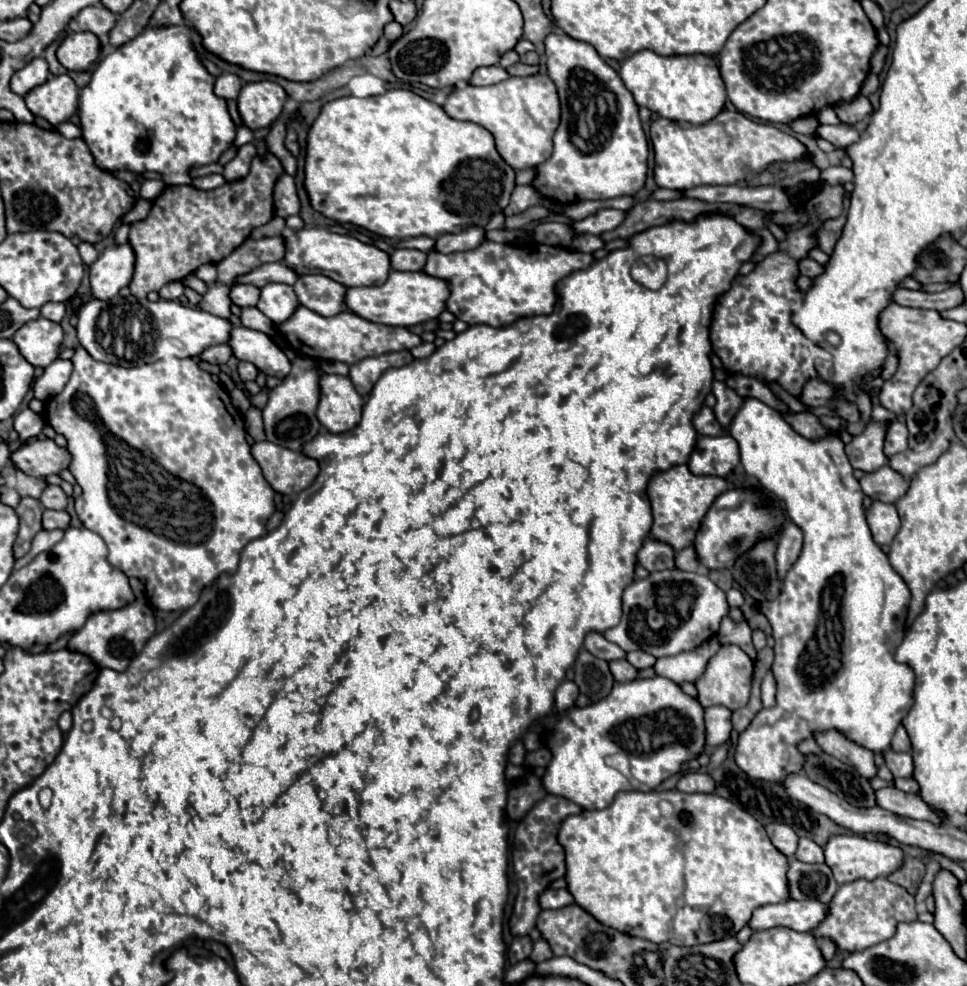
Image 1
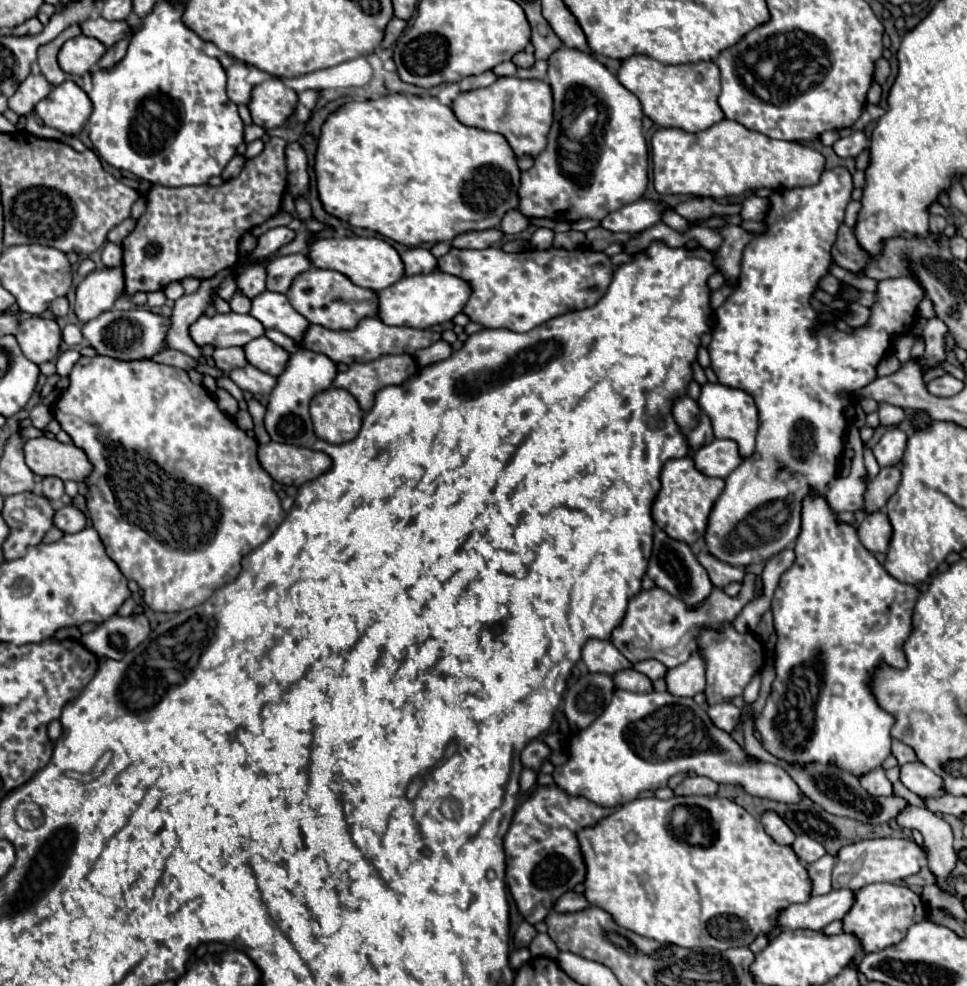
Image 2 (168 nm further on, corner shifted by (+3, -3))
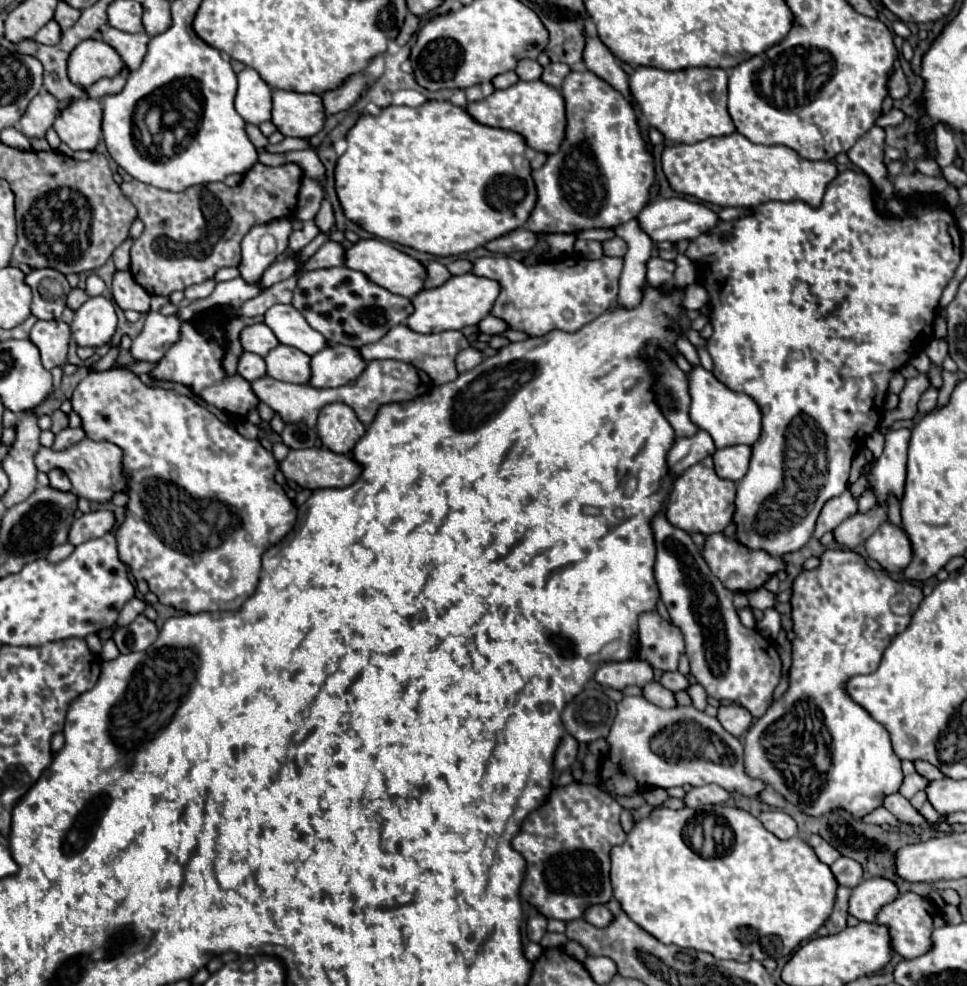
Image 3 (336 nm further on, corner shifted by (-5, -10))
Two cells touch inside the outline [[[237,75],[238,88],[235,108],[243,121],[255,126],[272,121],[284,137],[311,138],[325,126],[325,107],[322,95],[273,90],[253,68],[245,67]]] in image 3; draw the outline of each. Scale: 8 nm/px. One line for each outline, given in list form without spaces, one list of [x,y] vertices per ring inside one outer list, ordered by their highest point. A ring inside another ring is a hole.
[[[245,67],[237,75],[235,108],[243,121],[255,126],[272,121],[273,89],[253,68]]]
[[[272,91],[272,122],[284,137],[311,138],[325,126],[322,95]]]

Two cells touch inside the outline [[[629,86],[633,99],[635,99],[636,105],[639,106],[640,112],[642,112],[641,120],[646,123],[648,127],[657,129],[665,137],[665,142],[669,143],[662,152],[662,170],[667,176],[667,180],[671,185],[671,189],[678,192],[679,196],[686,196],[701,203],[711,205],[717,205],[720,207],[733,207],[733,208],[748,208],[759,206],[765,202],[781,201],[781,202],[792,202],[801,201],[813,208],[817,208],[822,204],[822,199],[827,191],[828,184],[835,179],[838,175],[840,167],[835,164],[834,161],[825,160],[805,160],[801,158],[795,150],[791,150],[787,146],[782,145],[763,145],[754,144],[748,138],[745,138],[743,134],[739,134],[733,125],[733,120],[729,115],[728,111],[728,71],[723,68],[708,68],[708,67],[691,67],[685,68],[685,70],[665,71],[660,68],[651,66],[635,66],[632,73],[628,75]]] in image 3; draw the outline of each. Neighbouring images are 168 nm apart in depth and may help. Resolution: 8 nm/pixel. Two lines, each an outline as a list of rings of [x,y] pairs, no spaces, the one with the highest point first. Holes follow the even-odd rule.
[[[635,66],[628,75],[629,86],[636,105],[642,112],[641,120],[657,129],[669,144],[696,144],[711,137],[727,136],[736,131],[728,111],[728,71],[723,68],[691,67],[665,71],[651,66]]]
[[[735,131],[727,136],[711,137],[696,144],[668,144],[662,152],[662,170],[671,189],[701,203],[720,207],[748,208],[765,202],[801,201],[813,208],[822,204],[828,184],[838,175],[840,167],[834,161],[805,160],[795,150],[782,145],[754,144]]]

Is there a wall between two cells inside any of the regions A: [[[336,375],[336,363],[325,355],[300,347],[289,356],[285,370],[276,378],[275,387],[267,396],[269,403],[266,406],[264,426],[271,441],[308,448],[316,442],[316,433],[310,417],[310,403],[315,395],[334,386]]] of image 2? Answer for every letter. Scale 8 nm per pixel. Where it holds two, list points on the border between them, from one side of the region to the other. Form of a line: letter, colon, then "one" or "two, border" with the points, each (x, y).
A: one

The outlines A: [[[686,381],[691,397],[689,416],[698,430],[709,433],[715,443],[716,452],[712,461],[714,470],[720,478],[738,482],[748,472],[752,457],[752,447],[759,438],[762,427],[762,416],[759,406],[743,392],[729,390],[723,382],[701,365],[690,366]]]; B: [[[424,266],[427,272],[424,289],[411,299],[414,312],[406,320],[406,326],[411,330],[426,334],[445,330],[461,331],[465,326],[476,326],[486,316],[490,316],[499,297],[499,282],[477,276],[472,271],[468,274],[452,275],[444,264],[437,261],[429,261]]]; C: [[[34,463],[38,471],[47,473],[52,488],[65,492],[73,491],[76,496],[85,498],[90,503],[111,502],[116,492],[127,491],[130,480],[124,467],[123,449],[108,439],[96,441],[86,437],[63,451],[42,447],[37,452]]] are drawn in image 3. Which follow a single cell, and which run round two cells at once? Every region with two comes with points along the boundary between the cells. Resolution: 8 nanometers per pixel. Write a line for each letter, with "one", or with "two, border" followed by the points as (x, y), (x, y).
A: two, border (751, 447), (746, 444), (734, 444), (716, 449)
B: two, border (452, 276), (441, 285), (424, 289)
C: two, border (48, 473), (54, 466), (60, 467), (67, 476), (72, 490)

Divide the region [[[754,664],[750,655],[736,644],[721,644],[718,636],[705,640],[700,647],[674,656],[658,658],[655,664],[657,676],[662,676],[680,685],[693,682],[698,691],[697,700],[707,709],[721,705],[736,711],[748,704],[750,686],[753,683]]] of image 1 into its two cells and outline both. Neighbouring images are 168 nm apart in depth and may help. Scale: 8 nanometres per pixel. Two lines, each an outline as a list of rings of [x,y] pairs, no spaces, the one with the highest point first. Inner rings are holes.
[[[718,636],[705,640],[700,647],[674,656],[658,658],[655,664],[657,676],[662,676],[680,685],[698,680],[708,666],[708,662],[719,652],[723,644]]]
[[[724,643],[719,652],[711,658],[704,674],[695,680],[698,691],[697,700],[707,709],[710,706],[721,705],[736,711],[748,704],[750,686],[753,683],[754,664],[750,655],[746,654],[736,644]]]

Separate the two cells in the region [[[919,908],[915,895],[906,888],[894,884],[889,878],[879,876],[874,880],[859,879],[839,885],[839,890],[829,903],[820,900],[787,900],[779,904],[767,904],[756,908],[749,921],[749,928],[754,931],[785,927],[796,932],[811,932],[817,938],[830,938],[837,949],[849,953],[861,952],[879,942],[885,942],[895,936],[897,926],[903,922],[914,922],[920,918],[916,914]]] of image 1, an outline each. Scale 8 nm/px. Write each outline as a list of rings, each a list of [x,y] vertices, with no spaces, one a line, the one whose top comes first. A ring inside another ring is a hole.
[[[879,876],[874,880],[859,879],[839,885],[839,890],[829,902],[828,915],[811,933],[816,939],[830,938],[837,949],[844,952],[861,952],[895,936],[899,924],[920,918],[921,915],[916,914],[916,908],[919,905],[915,901],[915,895],[903,886],[894,884],[889,878]]]
[[[787,900],[779,904],[767,904],[756,908],[749,921],[754,931],[785,927],[796,932],[811,932],[828,915],[829,903],[820,900]]]

